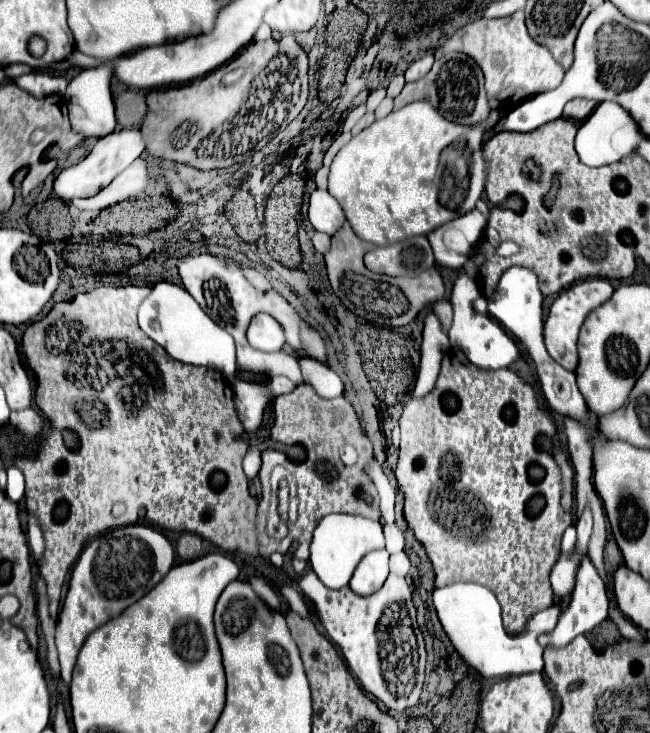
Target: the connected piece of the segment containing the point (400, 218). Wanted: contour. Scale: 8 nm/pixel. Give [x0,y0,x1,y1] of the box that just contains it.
[328,100,486,246]

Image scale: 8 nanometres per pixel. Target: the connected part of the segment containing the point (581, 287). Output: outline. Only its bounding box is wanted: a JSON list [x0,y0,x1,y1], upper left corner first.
[544,278,614,370]

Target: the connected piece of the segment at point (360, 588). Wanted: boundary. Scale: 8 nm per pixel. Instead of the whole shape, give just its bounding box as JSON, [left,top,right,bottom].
[350,550,388,596]

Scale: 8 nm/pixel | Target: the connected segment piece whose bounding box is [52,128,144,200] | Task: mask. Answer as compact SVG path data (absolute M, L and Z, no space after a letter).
M124 128L124 130L116 130L104 138L100 138L96 142L96 146L90 150L90 154L80 160L78 164L62 170L52 184L52 192L60 198L60 200L72 200L72 198L88 198L94 196L98 190L102 190L106 184L110 184L114 180L114 176L118 176L130 162L134 162L138 156L142 156L144 152L144 140L142 134L136 128Z

